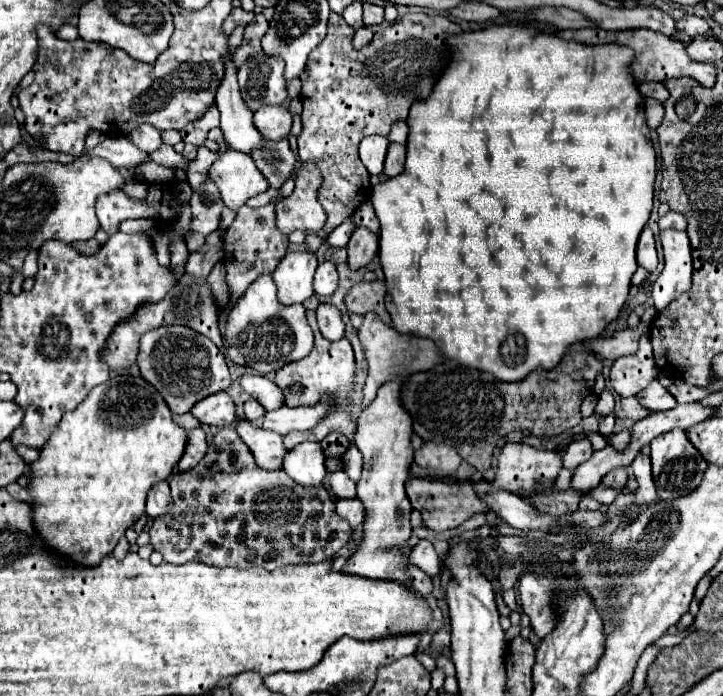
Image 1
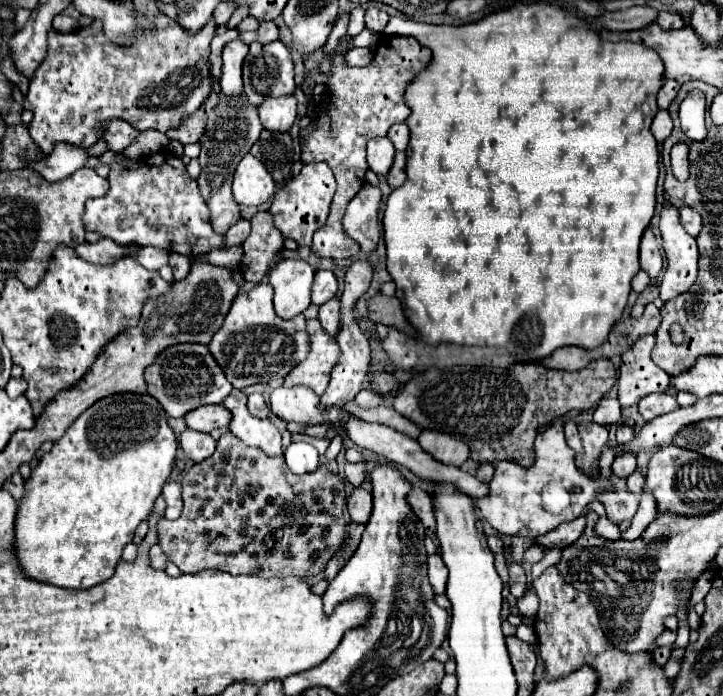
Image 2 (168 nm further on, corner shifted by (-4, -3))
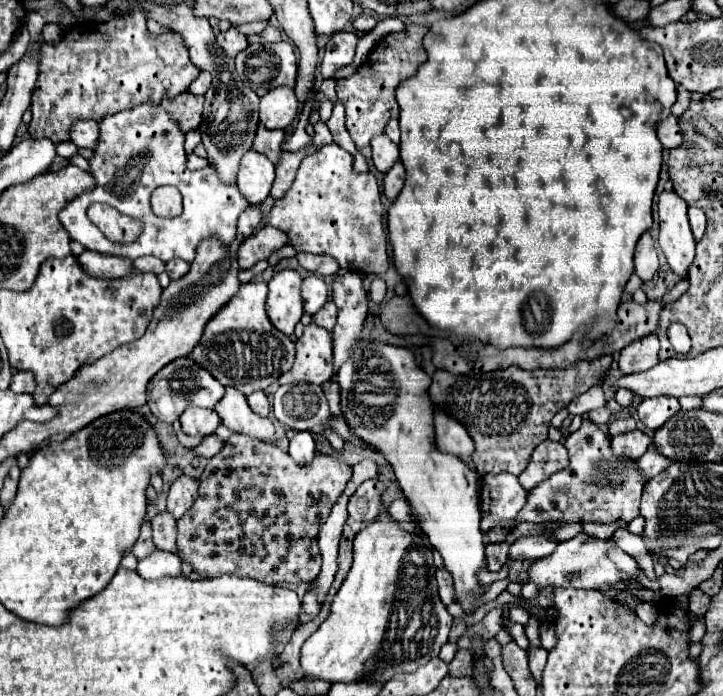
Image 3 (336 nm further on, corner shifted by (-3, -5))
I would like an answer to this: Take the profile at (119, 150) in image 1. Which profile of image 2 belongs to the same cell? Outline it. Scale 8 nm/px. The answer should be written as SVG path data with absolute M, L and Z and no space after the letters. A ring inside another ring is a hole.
M57 143L53 153L47 155L43 161L31 165L37 173L41 173L47 181L63 181L71 177L77 169L85 167L91 155L87 147L75 147L71 143Z

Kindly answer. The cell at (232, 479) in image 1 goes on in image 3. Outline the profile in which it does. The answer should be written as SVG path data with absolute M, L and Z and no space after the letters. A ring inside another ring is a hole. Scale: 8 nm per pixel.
M232 435L226 441L226 445L222 447L222 451L218 455L214 455L208 461L208 465L204 467L202 477L200 477L200 489L198 489L200 495L194 501L194 505L186 511L186 515L182 519L178 519L180 559L188 561L194 567L194 571L198 571L202 575L210 575L210 577L234 573L234 575L240 575L240 577L250 577L250 579L268 583L268 585L278 585L278 583L312 583L318 577L320 565L322 565L322 555L320 555L320 549L318 549L318 529L328 519L332 505L336 503L340 493L344 491L344 487L350 481L350 477L352 477L352 467L342 457L336 457L336 455L316 455L310 463L298 465L286 451L282 451L274 443L258 441L258 439L252 439L252 437L246 437L246 435Z

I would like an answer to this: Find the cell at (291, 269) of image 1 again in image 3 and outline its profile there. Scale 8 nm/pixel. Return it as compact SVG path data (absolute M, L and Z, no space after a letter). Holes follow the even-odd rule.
M292 269L278 271L268 281L266 315L270 323L288 337L294 333L294 327L298 325L304 313L300 285L302 285L302 277Z

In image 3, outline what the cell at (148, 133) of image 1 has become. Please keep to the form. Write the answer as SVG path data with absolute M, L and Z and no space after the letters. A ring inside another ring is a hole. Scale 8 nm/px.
M74 121L70 129L70 141L76 147L94 149L98 143L98 123L96 121Z

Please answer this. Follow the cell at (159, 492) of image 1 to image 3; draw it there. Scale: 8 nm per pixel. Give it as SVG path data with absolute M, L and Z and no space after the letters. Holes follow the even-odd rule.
M180 475L168 491L168 511L172 511L176 519L180 519L196 501L196 497L198 497L198 481L192 477Z

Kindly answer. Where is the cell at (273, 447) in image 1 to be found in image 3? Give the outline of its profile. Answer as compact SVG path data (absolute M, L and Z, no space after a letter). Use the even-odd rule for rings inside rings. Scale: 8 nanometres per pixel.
M226 387L224 397L218 401L214 411L220 415L222 425L236 433L244 433L256 439L270 439L274 437L274 425L268 417L260 417L252 413L246 395L240 389L230 389Z

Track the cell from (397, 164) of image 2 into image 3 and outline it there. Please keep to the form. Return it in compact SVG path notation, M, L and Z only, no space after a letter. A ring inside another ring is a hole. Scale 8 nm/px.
M398 161L384 177L384 195L388 197L388 201L394 201L398 197L402 185L404 185L404 165Z

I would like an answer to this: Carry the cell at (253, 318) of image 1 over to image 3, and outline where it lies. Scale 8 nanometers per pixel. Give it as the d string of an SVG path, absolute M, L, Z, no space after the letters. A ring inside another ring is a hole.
M254 279L250 283L242 283L240 293L236 293L220 309L218 317L212 317L210 325L206 325L206 333L202 333L202 345L198 343L190 353L194 363L210 371L210 375L216 377L224 387L236 387L244 395L270 387L294 363L294 343L290 337L274 329L266 315L266 295L266 281Z

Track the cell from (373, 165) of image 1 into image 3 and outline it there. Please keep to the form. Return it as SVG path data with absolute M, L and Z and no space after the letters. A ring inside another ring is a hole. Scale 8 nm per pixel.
M376 135L372 139L372 159L378 171L386 173L400 157L398 145L394 141L390 141L390 137L386 135Z

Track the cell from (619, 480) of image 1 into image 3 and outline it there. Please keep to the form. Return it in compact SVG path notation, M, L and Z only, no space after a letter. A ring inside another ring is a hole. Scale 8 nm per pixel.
M634 429L630 433L624 433L624 435L612 439L612 449L616 451L616 455L626 455L630 459L642 457L642 453L646 453L648 445L650 445L650 437L640 429Z

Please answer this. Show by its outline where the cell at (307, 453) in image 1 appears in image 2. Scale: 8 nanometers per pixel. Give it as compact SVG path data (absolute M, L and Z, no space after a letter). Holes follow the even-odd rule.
M293 441L285 449L285 461L287 461L287 467L291 471L295 471L295 475L305 475L305 473L317 471L317 467L319 467L319 453L309 443Z

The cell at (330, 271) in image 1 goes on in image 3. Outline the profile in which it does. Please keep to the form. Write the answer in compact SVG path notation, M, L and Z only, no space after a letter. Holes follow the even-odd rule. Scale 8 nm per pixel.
M308 275L306 279L302 279L302 299L304 299L304 311L314 315L328 301L326 283L316 275Z

